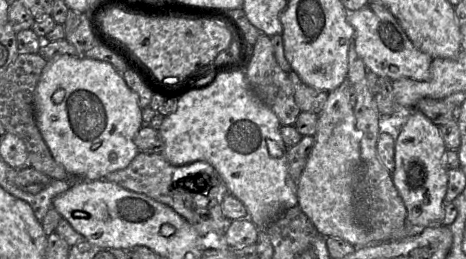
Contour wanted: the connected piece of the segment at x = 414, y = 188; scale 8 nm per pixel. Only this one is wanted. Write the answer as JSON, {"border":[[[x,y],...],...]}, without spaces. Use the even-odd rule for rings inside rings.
{"border":[[[414,109],[404,118],[395,143],[395,170],[392,177],[408,211],[407,224],[424,227],[442,224],[449,171],[446,151],[439,126],[422,112]]]}

